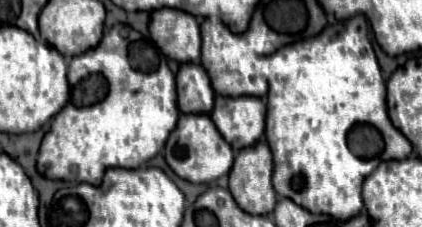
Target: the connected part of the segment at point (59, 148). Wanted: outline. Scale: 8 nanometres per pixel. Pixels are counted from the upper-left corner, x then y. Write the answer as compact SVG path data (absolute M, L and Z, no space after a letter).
M115 29L103 35L97 47L75 55L69 63L69 85L71 85L71 99L69 103L53 117L49 133L41 141L39 157L37 157L37 171L49 179L63 179L63 181L83 181L97 185L105 169L109 167L125 167L137 169L139 165L147 163L155 157L163 147L169 131L173 131L179 109L177 109L177 93L175 93L175 77L167 67L167 59L159 55L159 67L151 73L137 71L127 61L127 39L123 39Z

